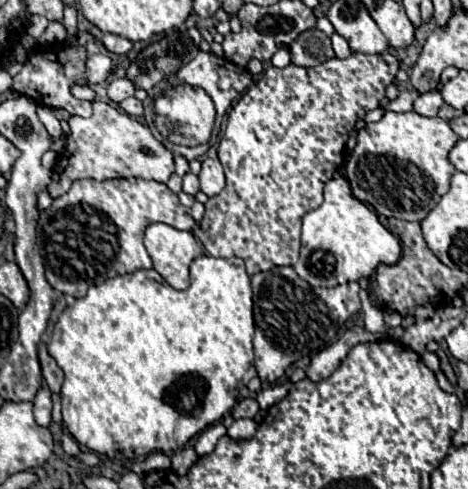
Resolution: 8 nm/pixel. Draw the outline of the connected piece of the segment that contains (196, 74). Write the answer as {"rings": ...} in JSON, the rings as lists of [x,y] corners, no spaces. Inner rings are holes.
{"rings":[[[203,51],[193,61],[189,61],[185,67],[181,67],[176,77],[193,87],[203,87],[203,91],[215,103],[219,125],[221,125],[221,119],[227,107],[253,81],[247,69],[235,67],[235,63],[229,63],[223,57],[215,57],[213,53],[203,53]],[[221,77],[229,77],[229,79],[221,79]]]}

